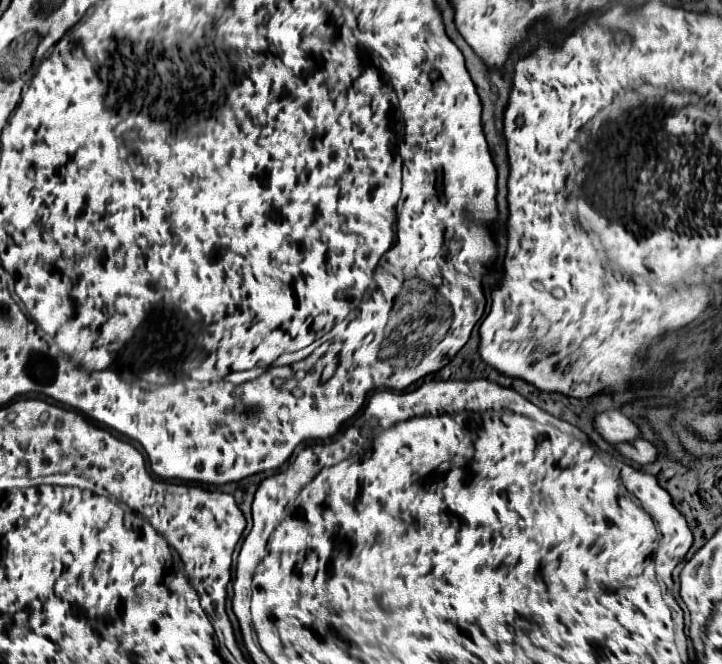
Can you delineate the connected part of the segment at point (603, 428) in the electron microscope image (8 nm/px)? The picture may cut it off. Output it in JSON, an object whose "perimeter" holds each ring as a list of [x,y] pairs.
{"perimeter":[[[603,411],[595,415],[593,429],[599,431],[599,435],[609,443],[621,443],[639,437],[637,425],[631,419],[627,419],[621,411]]]}

